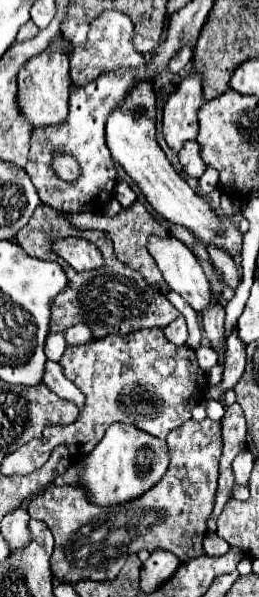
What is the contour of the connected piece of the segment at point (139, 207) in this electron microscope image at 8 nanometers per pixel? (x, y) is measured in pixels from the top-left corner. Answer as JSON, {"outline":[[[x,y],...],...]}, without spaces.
{"outline":[[[135,202],[131,208],[123,208],[123,210],[121,210],[117,216],[113,216],[113,218],[97,218],[95,214],[87,214],[87,212],[69,214],[67,218],[69,218],[69,224],[71,224],[73,228],[81,228],[81,230],[99,228],[99,230],[105,230],[105,232],[111,236],[113,244],[115,244],[115,254],[117,254],[117,258],[119,258],[123,264],[131,266],[133,270],[141,272],[141,276],[143,276],[149,284],[153,284],[155,288],[161,290],[161,294],[165,294],[165,280],[163,280],[159,268],[153,264],[153,260],[151,260],[151,256],[149,256],[145,244],[147,244],[147,238],[149,238],[153,232],[161,232],[161,234],[165,236],[167,230],[161,228],[159,222],[155,222],[153,218],[149,218],[149,212],[145,210],[145,206],[143,206],[141,202]]]}

